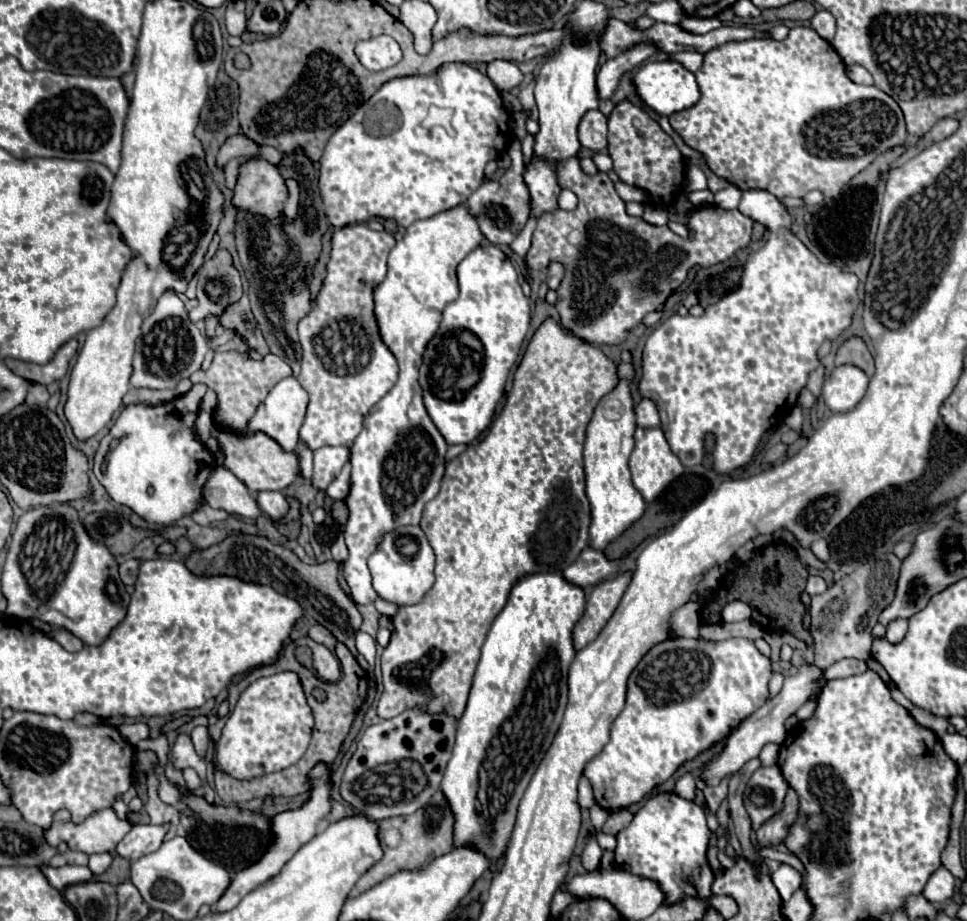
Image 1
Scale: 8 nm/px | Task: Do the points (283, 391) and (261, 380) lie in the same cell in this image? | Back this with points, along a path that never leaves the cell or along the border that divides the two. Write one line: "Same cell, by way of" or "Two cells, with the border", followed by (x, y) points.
Two cells, with the border (251, 435), (248, 432), (247, 425), (249, 419), (255, 414), (257, 407), (265, 400), (269, 391), (281, 379), (292, 376)

